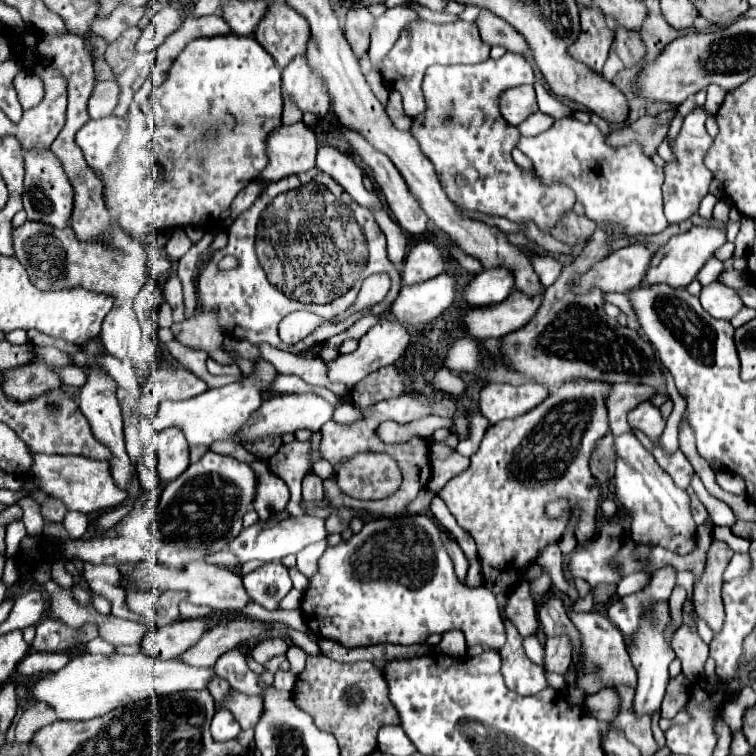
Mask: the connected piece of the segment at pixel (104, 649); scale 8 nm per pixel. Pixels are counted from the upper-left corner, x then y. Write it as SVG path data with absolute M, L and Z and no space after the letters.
M94 638L86 644L86 652L90 654L114 654L116 652L116 646L106 642L106 640L100 640L100 638Z

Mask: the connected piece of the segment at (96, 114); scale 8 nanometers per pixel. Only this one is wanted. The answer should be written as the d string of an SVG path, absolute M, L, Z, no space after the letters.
M106 80L106 82L98 82L94 86L94 92L88 100L88 114L90 118L104 118L110 116L112 110L118 104L118 96L120 96L120 86L116 80Z

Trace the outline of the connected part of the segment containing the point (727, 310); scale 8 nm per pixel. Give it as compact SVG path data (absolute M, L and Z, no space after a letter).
M720 282L704 286L700 292L700 302L702 302L702 308L710 316L722 318L722 320L732 320L742 308L742 300L738 296L738 290L724 286Z

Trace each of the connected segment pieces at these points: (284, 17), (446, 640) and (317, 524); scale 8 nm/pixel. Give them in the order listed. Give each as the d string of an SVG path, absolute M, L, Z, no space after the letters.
M272 4L266 18L262 18L258 24L254 36L276 60L278 68L286 68L294 56L306 54L310 26L300 12L294 12L294 8L286 4Z
M452 630L448 634L442 634L442 642L438 644L438 648L448 654L448 656L466 656L466 640L464 640L464 634L458 632L458 630Z
M298 516L298 518L286 518L280 522L266 522L266 524L254 524L250 528L244 528L230 544L230 552L238 556L240 562L248 560L262 560L262 562L276 562L282 560L288 554L298 554L302 548L306 548L312 542L320 542L328 536L324 518L316 516Z

